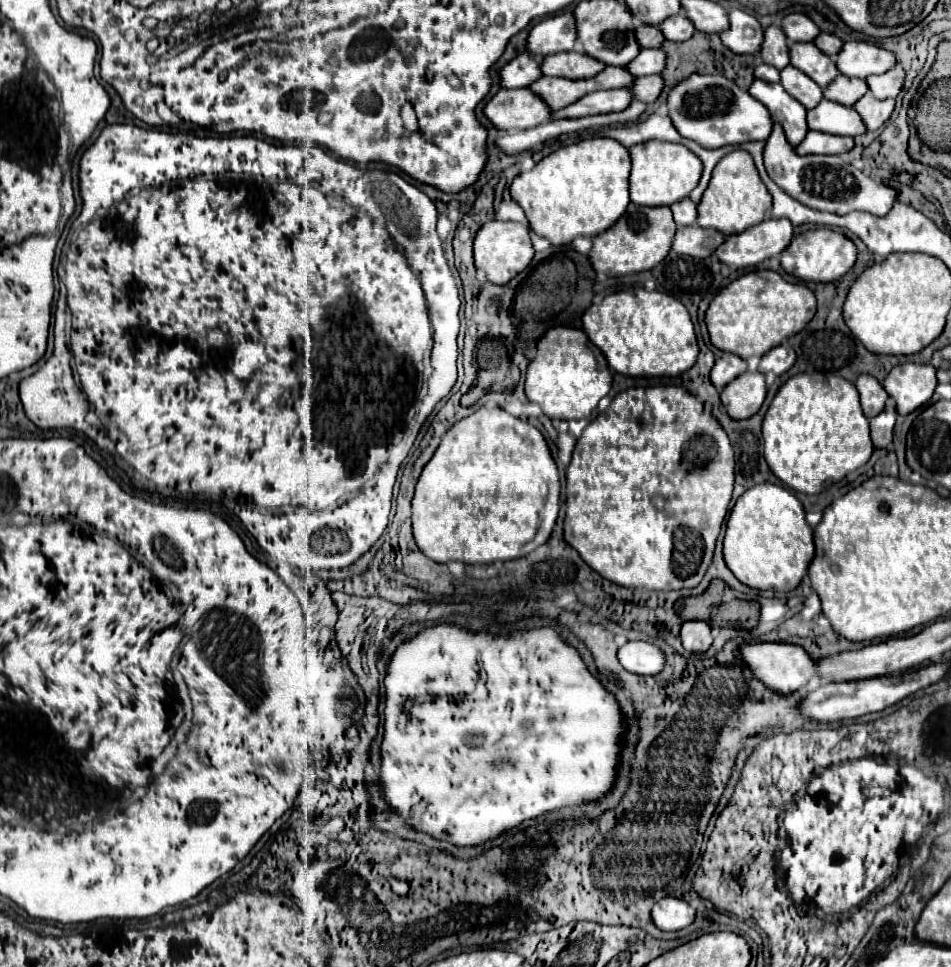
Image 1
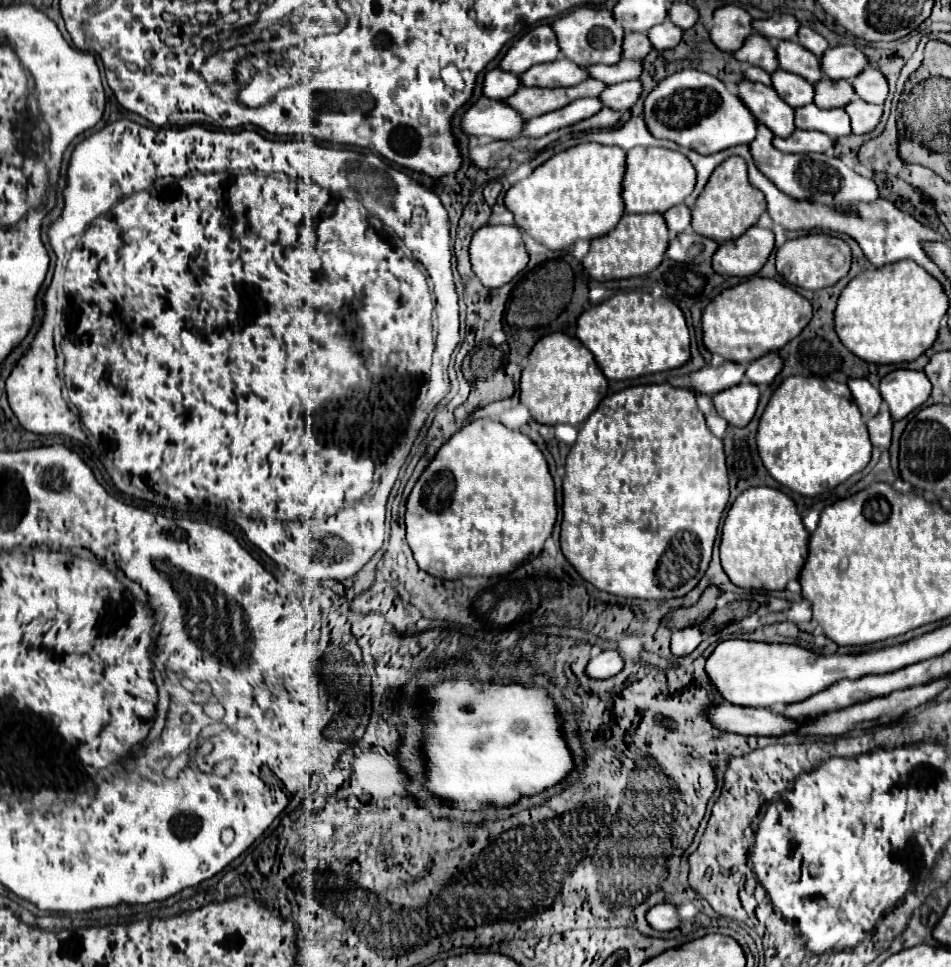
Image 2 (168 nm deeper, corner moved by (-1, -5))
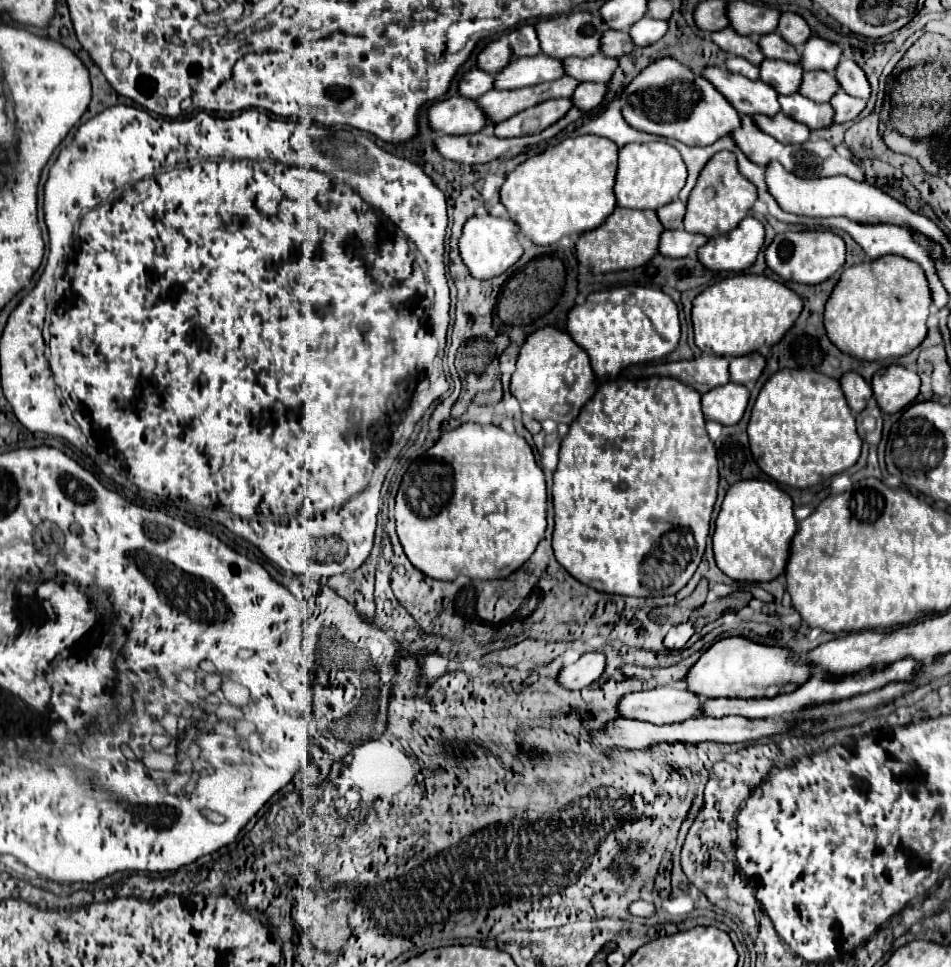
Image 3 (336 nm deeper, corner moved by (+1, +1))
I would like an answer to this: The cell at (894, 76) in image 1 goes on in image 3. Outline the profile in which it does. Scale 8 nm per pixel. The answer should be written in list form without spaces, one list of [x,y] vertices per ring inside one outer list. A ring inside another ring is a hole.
[[[842,60],[836,68],[836,80],[840,82],[840,88],[848,92],[854,98],[868,100],[870,98],[870,82],[864,74],[864,70],[854,60]]]

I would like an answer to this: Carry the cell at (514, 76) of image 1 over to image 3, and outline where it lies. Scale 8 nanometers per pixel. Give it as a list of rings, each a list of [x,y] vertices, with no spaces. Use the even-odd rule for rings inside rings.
[[[474,68],[470,72],[464,74],[464,78],[460,80],[460,88],[458,92],[466,98],[480,98],[482,94],[486,94],[486,90],[492,90],[494,88],[494,76],[492,74],[486,74],[484,70],[480,68]]]

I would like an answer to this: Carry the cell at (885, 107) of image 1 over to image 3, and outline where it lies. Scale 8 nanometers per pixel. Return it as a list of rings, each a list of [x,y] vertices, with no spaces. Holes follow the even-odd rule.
[[[838,90],[830,104],[834,106],[836,110],[836,116],[834,116],[834,122],[842,124],[842,122],[852,122],[858,118],[858,114],[866,108],[866,100],[860,100],[860,98],[854,98],[850,94],[846,94],[844,90]]]

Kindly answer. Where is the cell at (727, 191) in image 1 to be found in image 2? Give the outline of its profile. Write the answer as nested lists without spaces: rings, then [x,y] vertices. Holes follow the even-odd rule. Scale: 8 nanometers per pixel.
[[[732,156],[724,160],[710,176],[708,184],[704,186],[704,192],[698,196],[694,210],[692,210],[692,228],[696,234],[712,238],[716,242],[724,240],[736,240],[742,236],[744,230],[754,226],[760,218],[760,214],[766,210],[764,194],[748,182],[748,172],[744,160],[738,156]]]

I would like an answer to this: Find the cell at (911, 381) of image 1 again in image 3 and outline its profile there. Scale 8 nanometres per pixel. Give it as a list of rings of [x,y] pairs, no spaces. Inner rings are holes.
[[[892,364],[874,374],[872,390],[882,412],[894,414],[916,400],[920,392],[920,378],[916,372],[910,372],[900,364]]]

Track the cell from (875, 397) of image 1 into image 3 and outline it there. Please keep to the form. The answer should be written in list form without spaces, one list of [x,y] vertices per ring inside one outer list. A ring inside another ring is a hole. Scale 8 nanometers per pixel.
[[[846,372],[840,378],[840,384],[842,384],[842,390],[846,394],[846,400],[848,400],[852,414],[858,416],[868,406],[870,398],[872,398],[870,384],[858,372]]]

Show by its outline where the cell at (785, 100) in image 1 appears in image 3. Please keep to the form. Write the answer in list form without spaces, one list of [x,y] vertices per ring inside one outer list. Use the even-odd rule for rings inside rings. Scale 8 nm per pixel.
[[[706,68],[702,74],[730,100],[738,114],[772,116],[780,112],[778,92],[762,80],[748,80],[746,76],[732,74],[726,68]]]

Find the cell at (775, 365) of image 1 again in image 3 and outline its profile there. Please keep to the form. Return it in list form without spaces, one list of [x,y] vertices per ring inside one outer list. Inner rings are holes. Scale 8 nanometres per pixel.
[[[760,352],[738,356],[730,362],[730,380],[738,384],[756,382],[764,368],[766,368],[766,358]]]

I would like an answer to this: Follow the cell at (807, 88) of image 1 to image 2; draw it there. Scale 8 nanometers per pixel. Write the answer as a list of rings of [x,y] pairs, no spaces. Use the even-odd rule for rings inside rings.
[[[776,70],[772,74],[772,86],[778,92],[778,96],[782,96],[784,102],[788,102],[792,108],[810,104],[814,96],[814,86],[808,84],[808,80],[796,74],[788,74],[784,70]]]

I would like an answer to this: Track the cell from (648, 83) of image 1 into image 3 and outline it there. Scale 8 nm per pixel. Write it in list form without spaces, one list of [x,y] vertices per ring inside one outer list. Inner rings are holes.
[[[584,82],[574,92],[572,102],[574,102],[576,108],[588,112],[588,110],[600,106],[604,98],[606,98],[606,84],[600,84],[600,82]]]

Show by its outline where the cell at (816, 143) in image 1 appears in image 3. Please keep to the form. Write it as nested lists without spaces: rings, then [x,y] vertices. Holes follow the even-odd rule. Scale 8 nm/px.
[[[776,114],[774,118],[768,116],[754,116],[754,122],[758,124],[758,128],[766,134],[770,134],[772,138],[776,138],[782,144],[802,144],[810,140],[810,128],[802,126],[800,122],[794,122],[792,118],[786,118],[786,114]]]

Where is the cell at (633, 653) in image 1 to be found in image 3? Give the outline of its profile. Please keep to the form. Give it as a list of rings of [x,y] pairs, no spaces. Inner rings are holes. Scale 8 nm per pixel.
[[[602,652],[584,654],[578,662],[562,668],[558,682],[568,690],[582,690],[600,678],[604,666],[606,666],[606,656]]]

